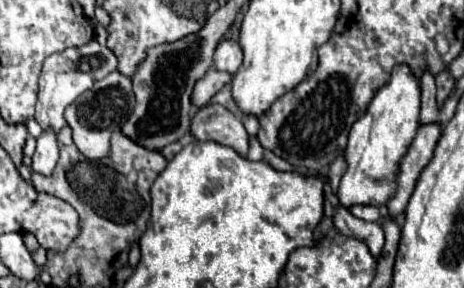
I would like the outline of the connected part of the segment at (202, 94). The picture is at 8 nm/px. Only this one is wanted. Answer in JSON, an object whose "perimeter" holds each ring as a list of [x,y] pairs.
{"perimeter":[[[211,67],[207,71],[207,75],[197,81],[195,89],[193,89],[193,95],[191,95],[191,101],[197,105],[197,107],[203,107],[211,101],[211,97],[227,83],[231,83],[233,75],[231,73],[223,73],[223,71],[217,71],[215,67]]]}

